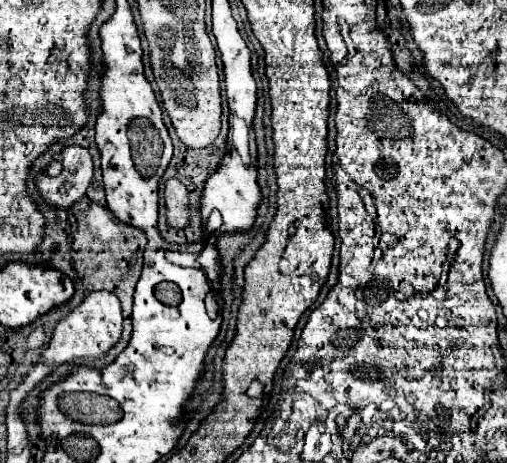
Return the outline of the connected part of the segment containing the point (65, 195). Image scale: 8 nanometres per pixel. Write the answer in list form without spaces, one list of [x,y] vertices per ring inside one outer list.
[[[79,145],[65,147],[61,153],[63,171],[59,177],[37,177],[37,187],[41,195],[55,207],[71,207],[79,201],[93,177],[93,161],[87,149]]]

